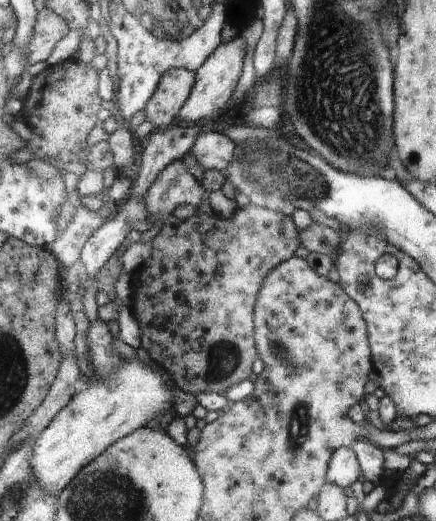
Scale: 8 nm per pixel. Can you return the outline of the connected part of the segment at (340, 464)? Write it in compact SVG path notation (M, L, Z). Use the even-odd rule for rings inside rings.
M348 447L336 449L330 460L327 479L329 483L349 491L350 485L358 480L359 462L355 452Z

